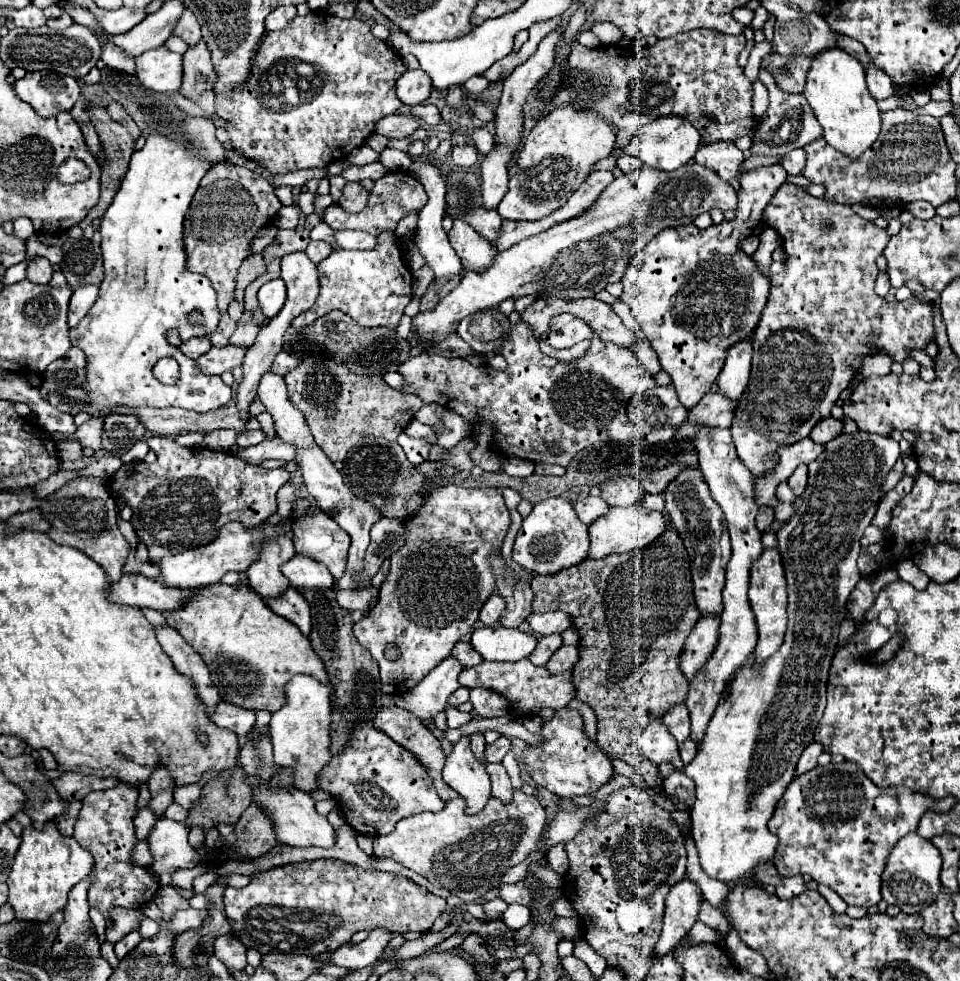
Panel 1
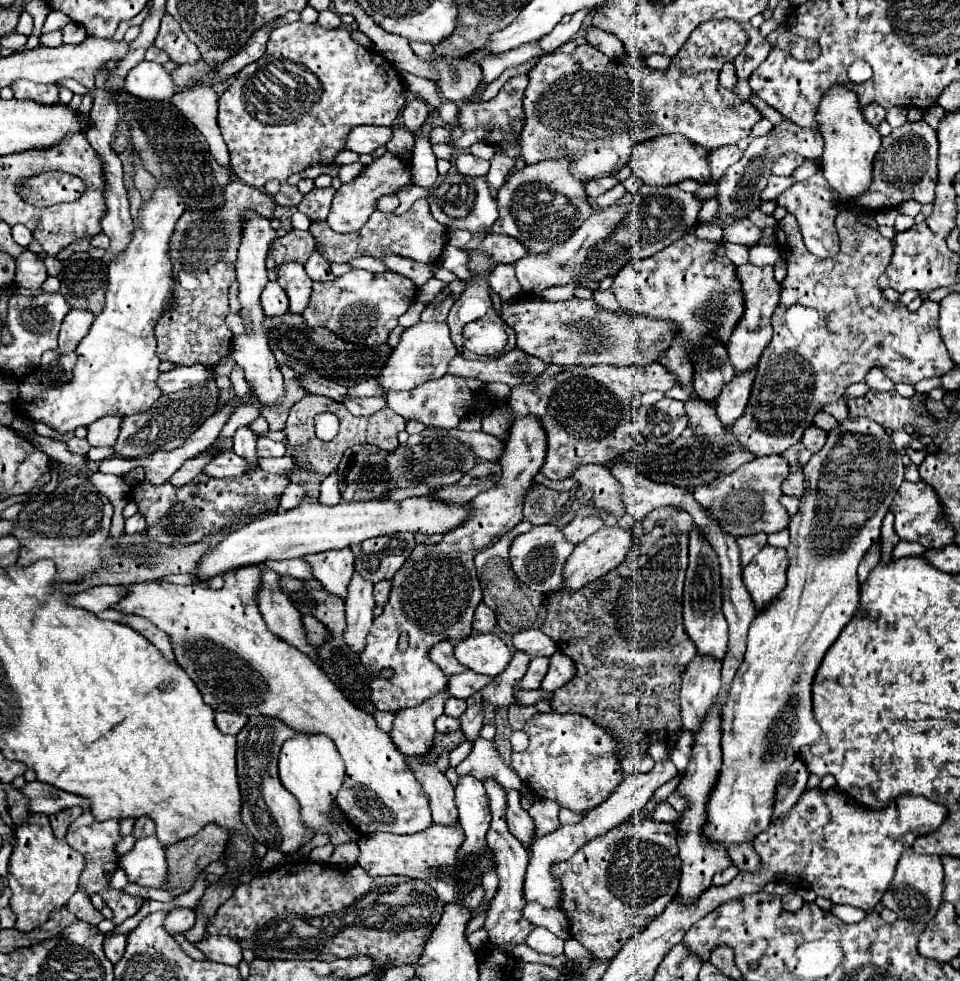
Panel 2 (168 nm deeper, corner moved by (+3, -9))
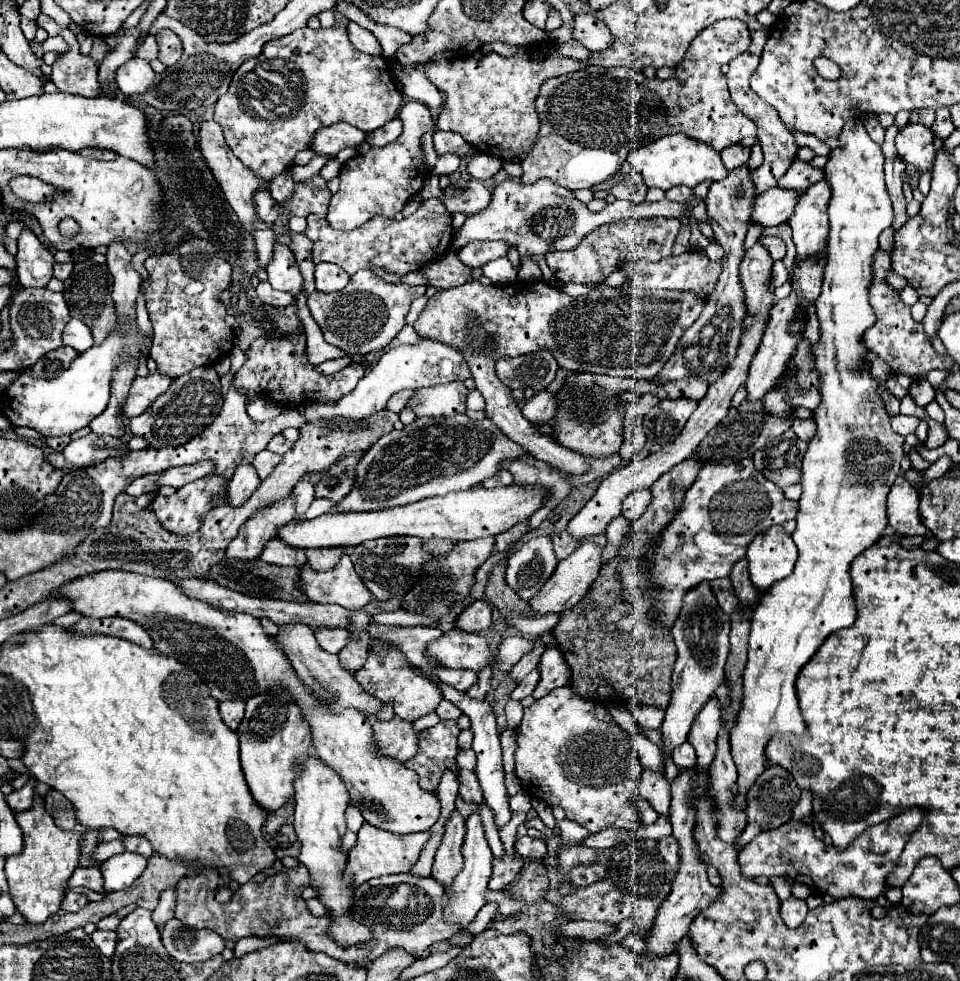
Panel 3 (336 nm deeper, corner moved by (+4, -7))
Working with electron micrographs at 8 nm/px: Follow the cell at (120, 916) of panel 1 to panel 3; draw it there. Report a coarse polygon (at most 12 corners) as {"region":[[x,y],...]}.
{"region":[[69,891],[61,909],[81,911],[89,903],[87,895]]}

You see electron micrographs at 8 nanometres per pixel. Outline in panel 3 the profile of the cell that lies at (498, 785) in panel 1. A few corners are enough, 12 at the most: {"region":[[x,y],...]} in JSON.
{"region":[[519,835],[515,851],[521,857],[545,857],[543,839]]}

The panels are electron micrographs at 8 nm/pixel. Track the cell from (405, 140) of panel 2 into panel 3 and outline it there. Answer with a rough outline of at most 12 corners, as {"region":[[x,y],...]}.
{"region":[[401,121],[391,123],[367,133],[371,147],[385,147],[401,135]]}

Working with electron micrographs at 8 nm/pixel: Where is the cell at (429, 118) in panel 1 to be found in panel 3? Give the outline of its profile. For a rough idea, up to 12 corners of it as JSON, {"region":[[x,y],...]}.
{"region":[[435,131],[433,145],[439,155],[453,151],[471,155],[471,145],[459,133]]}

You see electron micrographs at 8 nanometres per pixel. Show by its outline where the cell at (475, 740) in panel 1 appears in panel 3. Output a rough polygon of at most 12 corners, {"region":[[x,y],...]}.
{"region":[[491,667],[479,671],[475,687],[467,691],[473,699],[483,699],[491,687]]}

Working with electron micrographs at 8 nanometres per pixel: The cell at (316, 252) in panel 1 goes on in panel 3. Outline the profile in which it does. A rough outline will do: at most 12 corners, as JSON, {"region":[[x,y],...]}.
{"region":[[333,263],[315,265],[319,291],[341,291],[349,275]]}

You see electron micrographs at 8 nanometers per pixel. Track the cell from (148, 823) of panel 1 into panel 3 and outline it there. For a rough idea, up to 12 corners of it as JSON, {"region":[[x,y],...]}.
{"region":[[121,839],[101,843],[93,851],[93,859],[103,863],[109,857],[123,853]]}

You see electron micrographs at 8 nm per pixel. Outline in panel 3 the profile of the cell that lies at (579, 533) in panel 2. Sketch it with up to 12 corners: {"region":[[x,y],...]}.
{"region":[[571,533],[553,535],[557,559],[565,559],[579,541]]}

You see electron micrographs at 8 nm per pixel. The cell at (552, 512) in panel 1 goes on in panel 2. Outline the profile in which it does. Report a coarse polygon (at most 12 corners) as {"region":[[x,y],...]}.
{"region":[[556,525],[514,539],[510,565],[520,583],[560,589],[574,545]]}

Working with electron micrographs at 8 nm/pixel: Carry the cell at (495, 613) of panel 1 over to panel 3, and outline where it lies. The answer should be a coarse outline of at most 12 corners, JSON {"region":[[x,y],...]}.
{"region":[[479,599],[455,621],[469,633],[491,627],[491,607]]}

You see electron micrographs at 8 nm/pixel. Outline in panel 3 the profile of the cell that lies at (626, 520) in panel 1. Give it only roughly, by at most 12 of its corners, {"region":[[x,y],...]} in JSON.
{"region":[[581,543],[529,601],[535,613],[577,605],[603,565]]}

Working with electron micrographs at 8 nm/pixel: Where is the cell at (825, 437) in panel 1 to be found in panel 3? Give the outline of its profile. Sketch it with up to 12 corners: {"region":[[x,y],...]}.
{"region":[[793,419],[795,435],[809,443],[815,437],[813,419]]}

